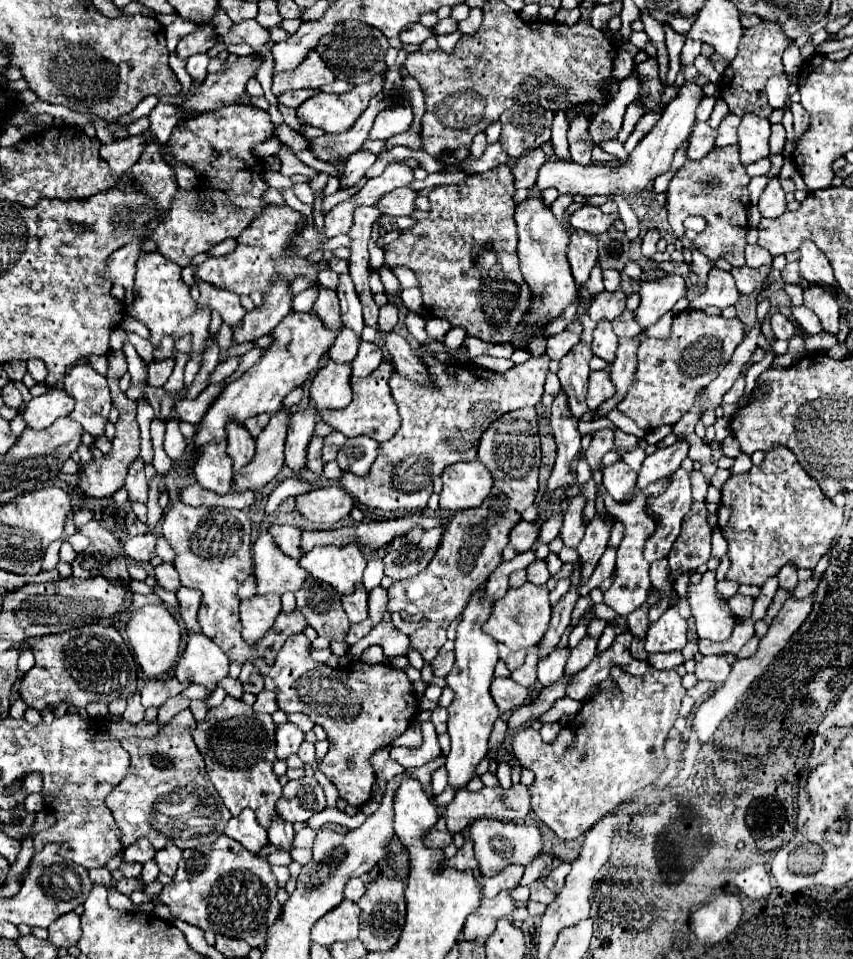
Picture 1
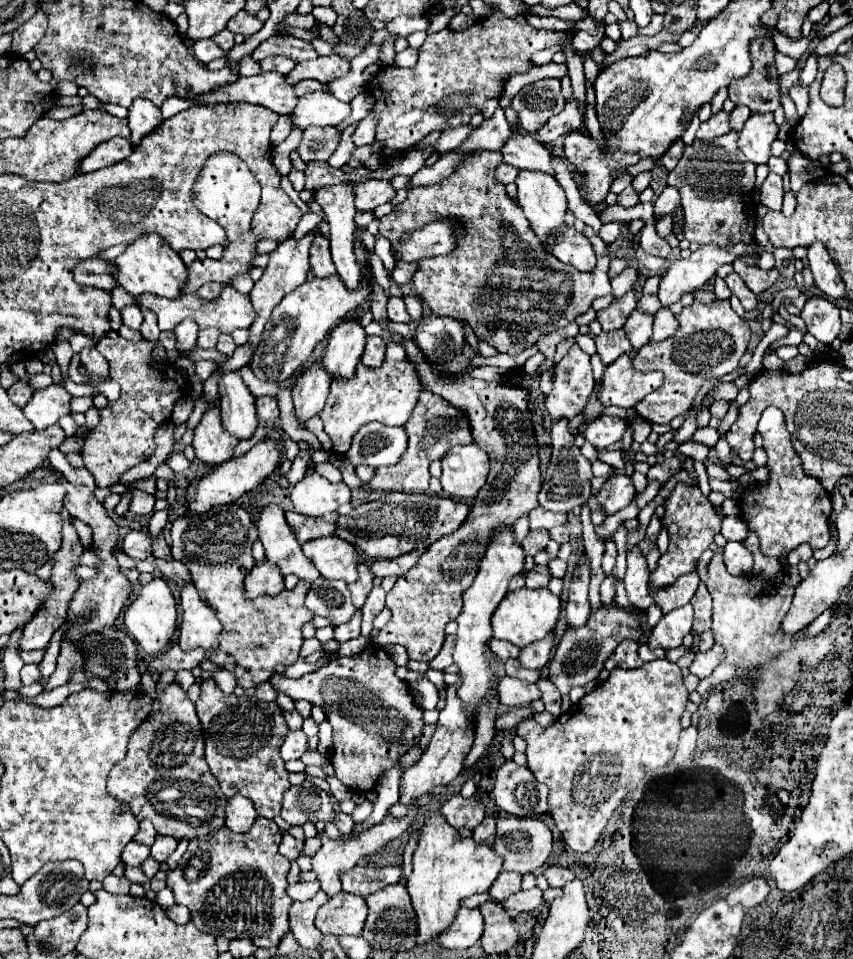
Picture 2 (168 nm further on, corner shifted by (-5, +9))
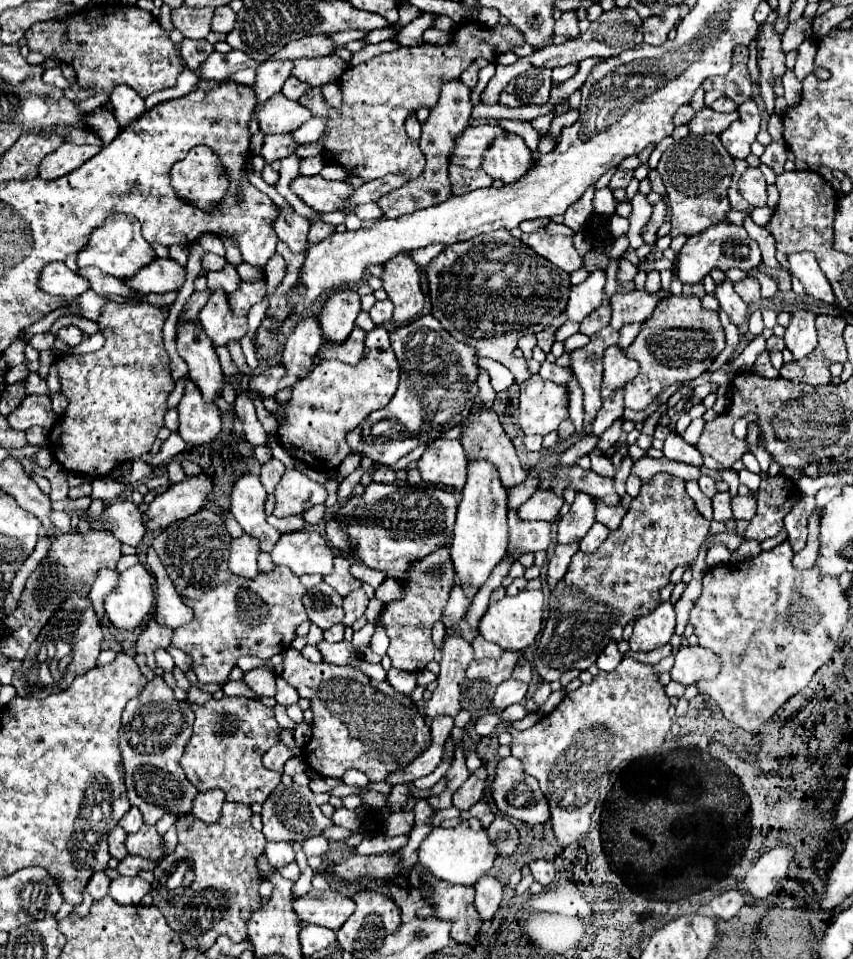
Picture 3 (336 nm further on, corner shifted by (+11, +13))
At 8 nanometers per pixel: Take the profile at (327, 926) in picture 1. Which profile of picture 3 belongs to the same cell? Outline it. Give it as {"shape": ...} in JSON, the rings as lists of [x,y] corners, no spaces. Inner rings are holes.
{"shape":[[[312,891],[294,901],[294,911],[302,921],[338,931],[354,913],[354,901],[338,891]]]}

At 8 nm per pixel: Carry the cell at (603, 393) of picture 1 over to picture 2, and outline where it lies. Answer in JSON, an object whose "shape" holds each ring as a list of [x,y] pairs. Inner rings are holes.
{"shape":[[[620,355],[604,369],[598,401],[602,405],[618,405],[630,409],[656,387],[660,387],[662,381],[664,375],[660,375],[660,371],[640,373],[632,367],[630,355]]]}

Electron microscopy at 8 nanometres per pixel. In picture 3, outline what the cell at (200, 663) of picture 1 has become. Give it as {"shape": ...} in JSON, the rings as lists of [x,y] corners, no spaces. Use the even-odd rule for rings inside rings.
{"shape":[[[150,547],[146,551],[146,563],[156,579],[156,609],[154,609],[154,619],[160,625],[168,627],[180,627],[192,619],[192,609],[176,595],[176,587],[172,587],[172,579],[168,577],[164,565],[160,563],[156,551]]]}

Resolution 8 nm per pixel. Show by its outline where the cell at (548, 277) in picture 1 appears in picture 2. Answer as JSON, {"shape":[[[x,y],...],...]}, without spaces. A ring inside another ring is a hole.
{"shape":[[[520,171],[518,179],[518,205],[522,207],[534,235],[550,249],[552,231],[564,225],[566,195],[556,179],[540,171]]]}

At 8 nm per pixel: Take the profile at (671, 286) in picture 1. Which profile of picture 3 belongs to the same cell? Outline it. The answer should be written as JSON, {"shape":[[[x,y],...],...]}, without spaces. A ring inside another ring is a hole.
{"shape":[[[716,223],[702,231],[700,235],[692,235],[686,245],[680,251],[678,259],[678,277],[682,283],[700,283],[712,269],[728,271],[732,267],[738,267],[742,271],[750,271],[762,263],[758,243],[748,237],[744,227],[732,225],[732,223]]]}

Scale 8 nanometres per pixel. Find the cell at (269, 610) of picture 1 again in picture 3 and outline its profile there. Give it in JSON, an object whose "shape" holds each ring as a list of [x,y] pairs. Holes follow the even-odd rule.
{"shape":[[[244,533],[238,539],[232,539],[230,545],[230,559],[228,559],[228,567],[232,573],[246,577],[246,579],[254,579],[260,571],[256,565],[256,555],[258,555],[260,547],[256,543],[256,539],[248,533]]]}

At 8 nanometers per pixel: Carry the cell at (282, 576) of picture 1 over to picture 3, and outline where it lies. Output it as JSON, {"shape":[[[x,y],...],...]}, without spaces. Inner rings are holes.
{"shape":[[[244,473],[234,481],[230,493],[230,513],[246,533],[250,533],[260,541],[260,549],[270,553],[282,533],[268,525],[264,513],[264,501],[266,501],[266,491],[258,475]]]}

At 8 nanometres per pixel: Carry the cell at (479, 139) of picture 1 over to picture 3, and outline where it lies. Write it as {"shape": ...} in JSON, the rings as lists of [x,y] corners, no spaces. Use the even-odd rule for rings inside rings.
{"shape":[[[472,63],[462,75],[460,75],[460,79],[462,79],[462,83],[466,85],[466,87],[470,87],[470,89],[474,89],[476,87],[476,83],[478,83],[478,65],[476,63]]]}

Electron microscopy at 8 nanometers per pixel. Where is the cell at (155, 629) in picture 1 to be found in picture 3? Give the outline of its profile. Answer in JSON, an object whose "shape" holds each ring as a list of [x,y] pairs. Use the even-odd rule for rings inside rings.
{"shape":[[[136,563],[120,573],[118,585],[104,597],[104,609],[110,623],[122,631],[134,631],[154,607],[152,577]]]}

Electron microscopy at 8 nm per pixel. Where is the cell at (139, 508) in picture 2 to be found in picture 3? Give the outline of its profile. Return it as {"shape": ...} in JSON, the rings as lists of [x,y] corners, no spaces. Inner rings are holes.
{"shape":[[[98,477],[92,481],[92,499],[102,499],[102,501],[112,501],[116,497],[120,497],[122,493],[126,493],[130,489],[130,485],[122,485],[116,483],[108,477]]]}

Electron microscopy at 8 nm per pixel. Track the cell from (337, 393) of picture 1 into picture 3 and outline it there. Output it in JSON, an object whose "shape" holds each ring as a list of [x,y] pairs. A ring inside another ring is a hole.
{"shape":[[[352,289],[332,293],[320,311],[322,337],[330,343],[344,343],[360,313],[360,295]]]}

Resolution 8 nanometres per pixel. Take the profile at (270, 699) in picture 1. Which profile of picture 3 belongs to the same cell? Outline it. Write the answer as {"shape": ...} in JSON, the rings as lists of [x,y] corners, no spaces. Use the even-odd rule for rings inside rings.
{"shape":[[[268,665],[254,667],[244,673],[244,681],[258,697],[274,697],[276,695],[276,677]]]}

